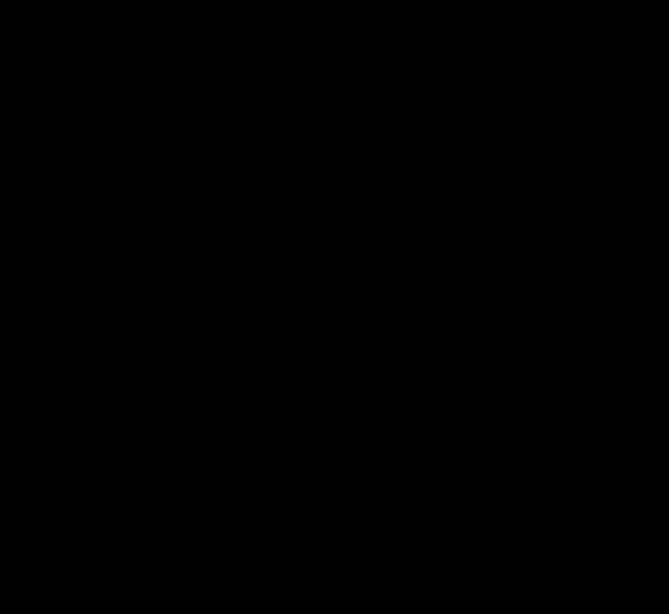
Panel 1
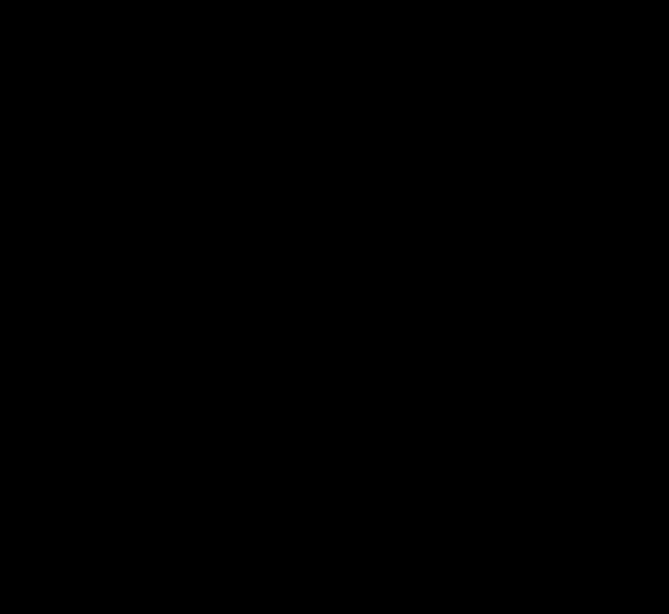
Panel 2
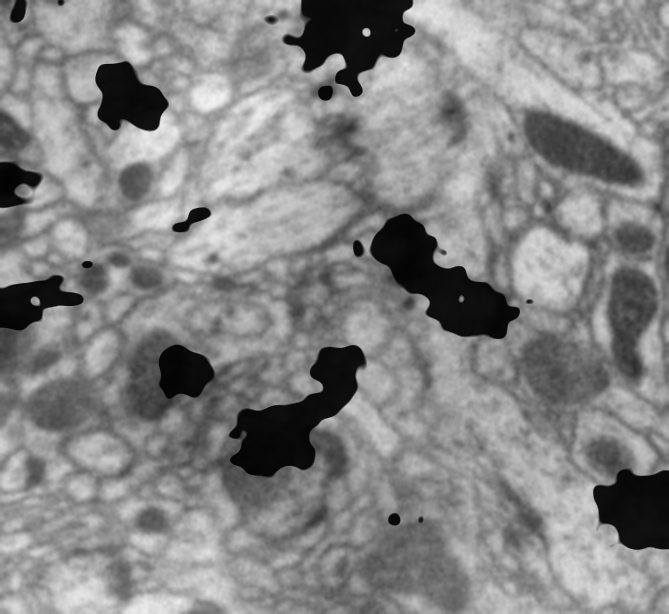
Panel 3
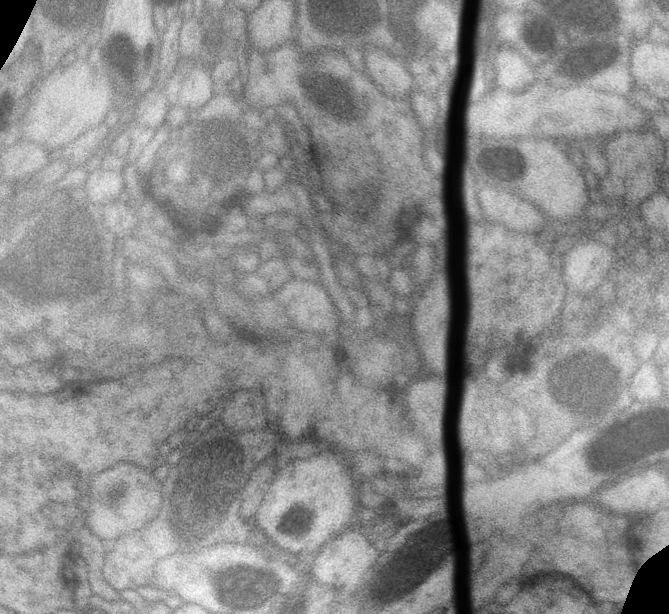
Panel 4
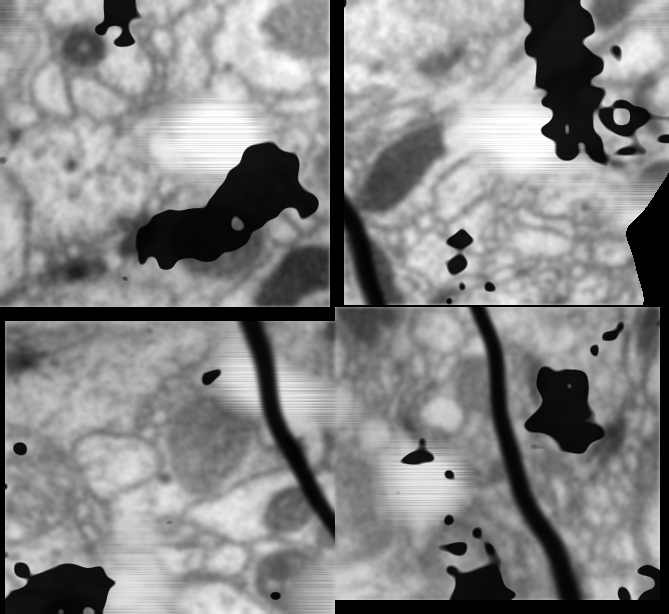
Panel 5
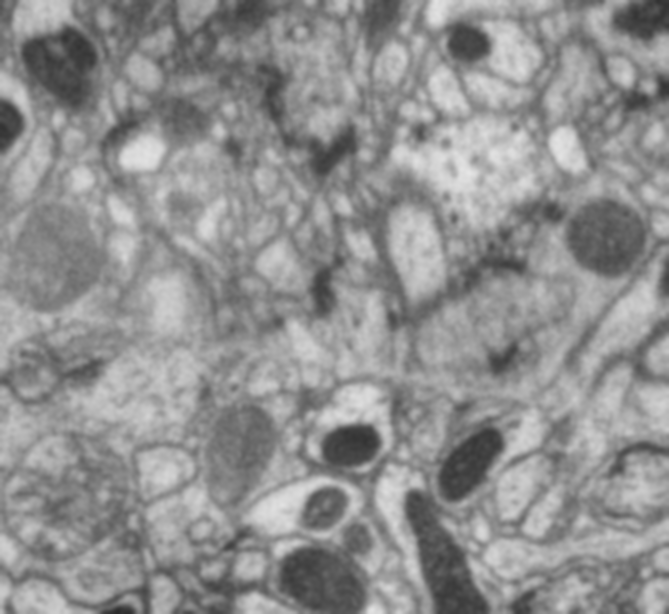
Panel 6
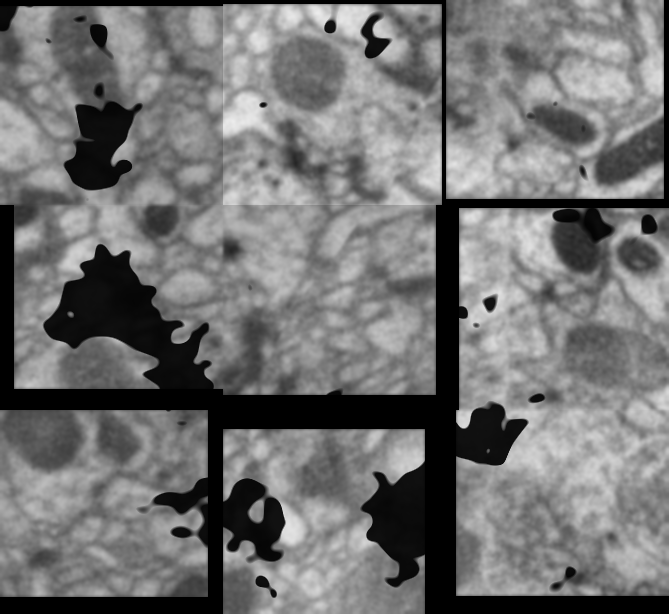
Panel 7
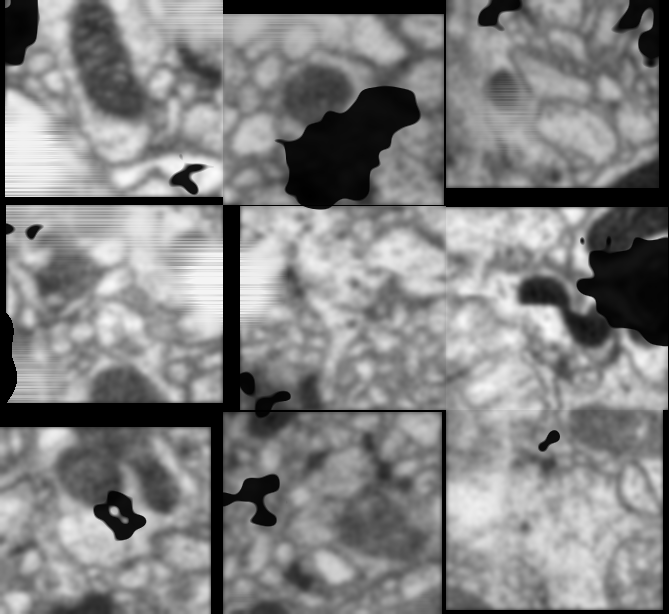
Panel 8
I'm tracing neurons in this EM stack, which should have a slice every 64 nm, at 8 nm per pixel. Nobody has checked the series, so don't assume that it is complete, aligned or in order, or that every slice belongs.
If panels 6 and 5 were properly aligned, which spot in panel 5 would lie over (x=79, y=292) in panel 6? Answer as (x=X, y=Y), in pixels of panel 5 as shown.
(x=371, y=554)

